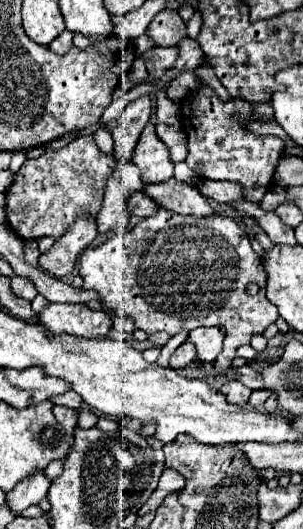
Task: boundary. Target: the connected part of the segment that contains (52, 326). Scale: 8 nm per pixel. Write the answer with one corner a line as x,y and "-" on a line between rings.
49,303
39,315
41,325
47,335
59,337
63,333
77,335
85,339
103,339
111,327
113,319
105,311
91,311
85,305
53,305

